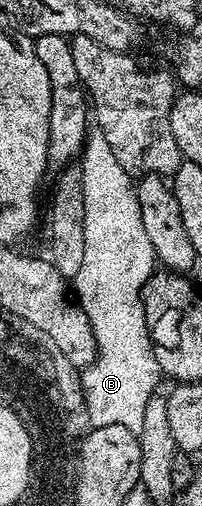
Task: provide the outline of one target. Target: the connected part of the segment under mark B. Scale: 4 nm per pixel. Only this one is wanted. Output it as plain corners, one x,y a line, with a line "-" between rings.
95,122
88,125
88,136
84,139
84,151
78,157
78,167
82,170
82,198
86,210
86,222
84,223
86,226
86,251
82,254
82,266
78,269
74,281
74,296
82,306
86,318
90,318
90,326
94,330
94,338
96,339
96,360
89,368
83,369
81,375
81,386
84,393
83,410
88,413
88,423
93,428
98,426
126,426
126,430
138,434
142,430
142,417
144,417
146,411
146,402
150,402
150,398
157,391
156,383
162,380
162,373
152,349
152,339
148,333
148,323
144,317
144,298
142,295
146,282
152,277
158,261
154,254
154,246
150,246
150,238
146,235
146,230
142,226
142,212
138,206
133,177
119,164
110,142
106,142
106,134
102,134
102,130

